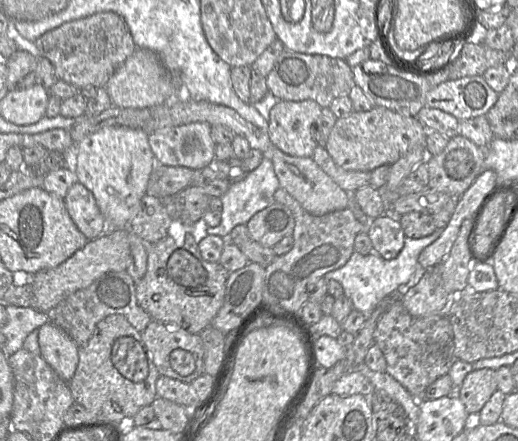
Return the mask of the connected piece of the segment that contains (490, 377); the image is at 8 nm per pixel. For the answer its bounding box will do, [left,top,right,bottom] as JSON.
[456,369,496,417]

